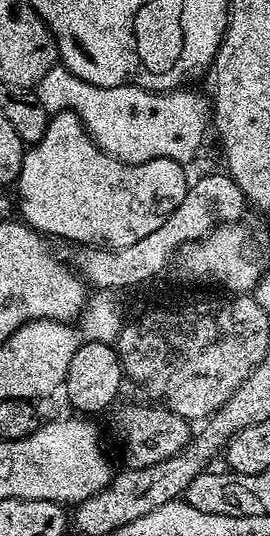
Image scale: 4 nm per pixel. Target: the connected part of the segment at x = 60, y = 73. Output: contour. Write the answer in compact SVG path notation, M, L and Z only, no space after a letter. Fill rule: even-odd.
M57 63L34 87L38 103L46 107L49 115L65 111L78 115L84 125L84 132L92 138L92 142L101 151L125 161L128 165L141 165L150 159L170 159L181 163L189 163L196 157L204 136L210 133L210 118L214 109L200 93L195 93L192 87L181 87L167 91L142 89L138 85L115 85L114 87L98 87L78 79L69 69Z

